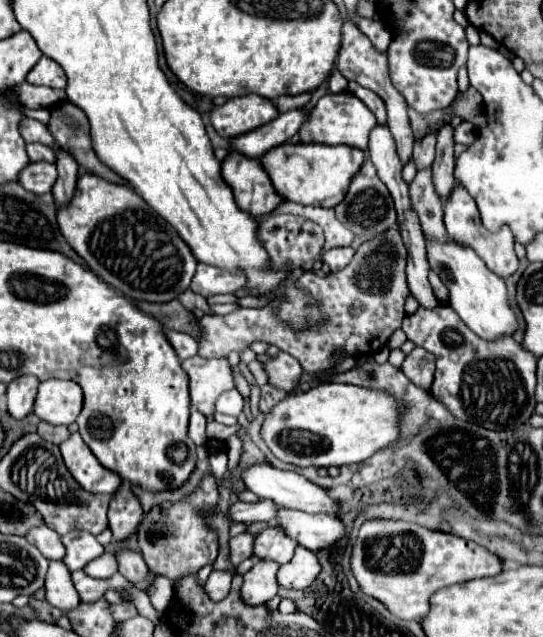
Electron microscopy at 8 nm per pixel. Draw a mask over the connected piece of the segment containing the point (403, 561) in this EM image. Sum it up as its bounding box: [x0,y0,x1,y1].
[352,521,502,621]

